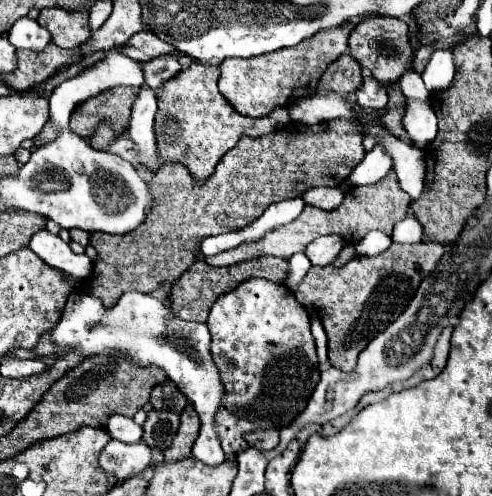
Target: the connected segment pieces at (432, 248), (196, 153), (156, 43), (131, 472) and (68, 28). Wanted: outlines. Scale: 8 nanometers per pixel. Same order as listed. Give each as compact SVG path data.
M392 243L376 257L354 257L342 267L310 267L308 275L296 291L296 299L302 305L314 305L318 311L328 335L328 359L336 369L354 369L358 353L364 349L364 345L402 315L422 279L434 271L442 255L442 243Z
M190 63L174 79L158 89L158 113L156 113L156 143L158 155L164 161L184 163L196 179L208 179L214 173L216 163L228 153L242 135L262 137L274 129L284 127L290 117L286 107L276 107L268 117L244 117L240 115L218 91L218 67L206 67L202 63Z
M140 31L140 33L132 35L132 39L122 47L122 53L128 55L130 59L138 61L138 63L152 61L152 59L156 59L160 55L172 55L172 57L188 63L184 53L176 51L176 47L172 47L170 43L164 43L160 37L156 37L150 31Z
M111 439L100 453L100 467L118 479L130 479L142 473L152 459L152 449L138 441L134 445Z
M60 7L42 9L38 23L46 31L50 31L52 43L62 49L76 49L90 37L88 13L84 9L76 13L70 13Z

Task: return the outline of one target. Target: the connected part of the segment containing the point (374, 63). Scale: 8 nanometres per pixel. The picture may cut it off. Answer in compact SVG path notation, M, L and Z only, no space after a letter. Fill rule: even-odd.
M366 17L352 31L348 45L350 45L350 55L384 85L398 83L406 71L412 71L414 51L412 51L410 37L408 37L408 25L402 19Z

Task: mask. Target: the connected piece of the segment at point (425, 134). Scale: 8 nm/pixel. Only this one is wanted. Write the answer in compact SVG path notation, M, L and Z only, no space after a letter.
M410 101L404 113L404 129L414 145L428 145L438 135L436 113L424 101Z

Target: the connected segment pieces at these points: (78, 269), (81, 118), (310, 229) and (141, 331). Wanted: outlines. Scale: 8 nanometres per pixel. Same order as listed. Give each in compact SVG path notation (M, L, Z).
M46 229L34 233L28 247L44 263L77 279L89 278L93 273L93 263L86 255L74 255L68 243Z
M114 87L108 89L88 101L84 101L76 111L72 113L70 127L76 135L88 139L92 137L98 121L110 119L114 123L114 129L118 135L122 135L128 129L132 105L140 93L140 87Z
M390 171L378 183L354 187L352 191L348 191L346 197L344 197L344 201L342 201L342 205L338 209L334 209L334 211L322 211L322 209L316 209L312 205L306 205L298 219L294 219L288 225L282 225L282 227L274 229L264 239L260 239L256 243L248 243L248 245L238 245L236 249L224 251L224 253L214 255L214 257L206 257L206 261L210 265L220 267L220 265L236 265L236 263L258 259L258 257L264 257L264 255L290 259L294 253L304 251L306 245L312 239L316 239L320 235L330 235L330 233L336 233L336 235L344 237L344 241L348 241L348 243L358 243L372 229L380 229L386 235L390 235L392 233L392 227L406 217L408 205L410 205L410 197L406 195L406 191L400 189L398 179L396 179L396 173Z
M128 291L122 295L122 303L106 307L104 303L66 303L60 323L50 331L50 341L56 347L52 357L66 355L70 351L82 353L82 357L98 355L126 355L136 367L158 367L166 377L192 401L200 415L202 427L194 441L192 457L206 465L220 465L226 457L216 435L216 411L226 395L220 371L210 353L210 331L204 323L182 321L172 315L170 307L160 299Z

